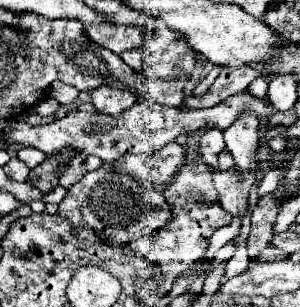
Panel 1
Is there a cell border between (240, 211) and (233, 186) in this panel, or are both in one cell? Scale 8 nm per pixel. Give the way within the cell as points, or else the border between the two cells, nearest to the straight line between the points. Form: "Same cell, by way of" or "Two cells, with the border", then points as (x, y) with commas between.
Same cell, by way of (241, 210)

